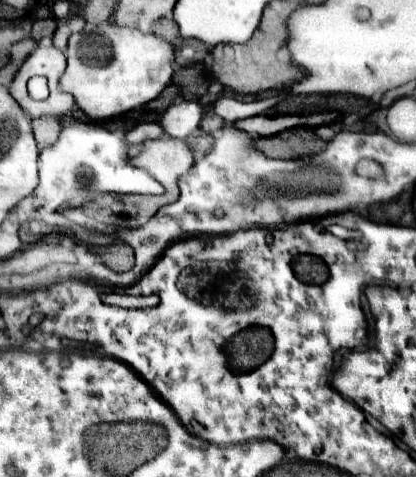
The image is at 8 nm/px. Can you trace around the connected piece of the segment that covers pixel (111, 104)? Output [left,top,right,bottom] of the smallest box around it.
[61,24,175,120]

